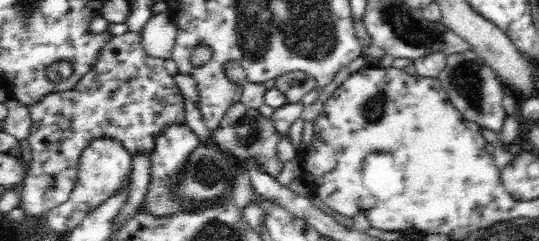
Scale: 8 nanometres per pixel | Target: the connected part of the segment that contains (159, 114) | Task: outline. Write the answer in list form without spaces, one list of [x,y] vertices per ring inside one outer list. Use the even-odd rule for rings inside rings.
[[[127,31],[121,36],[113,35],[99,52],[98,60],[72,90],[48,93],[29,106],[31,126],[27,139],[31,154],[24,185],[18,190],[19,209],[23,211],[23,216],[38,219],[69,200],[76,187],[79,158],[95,136],[116,138],[132,156],[142,151],[151,154],[155,138],[167,124],[186,122],[183,95],[175,83],[175,77],[167,73],[163,59],[148,56],[140,43],[140,32]]]

